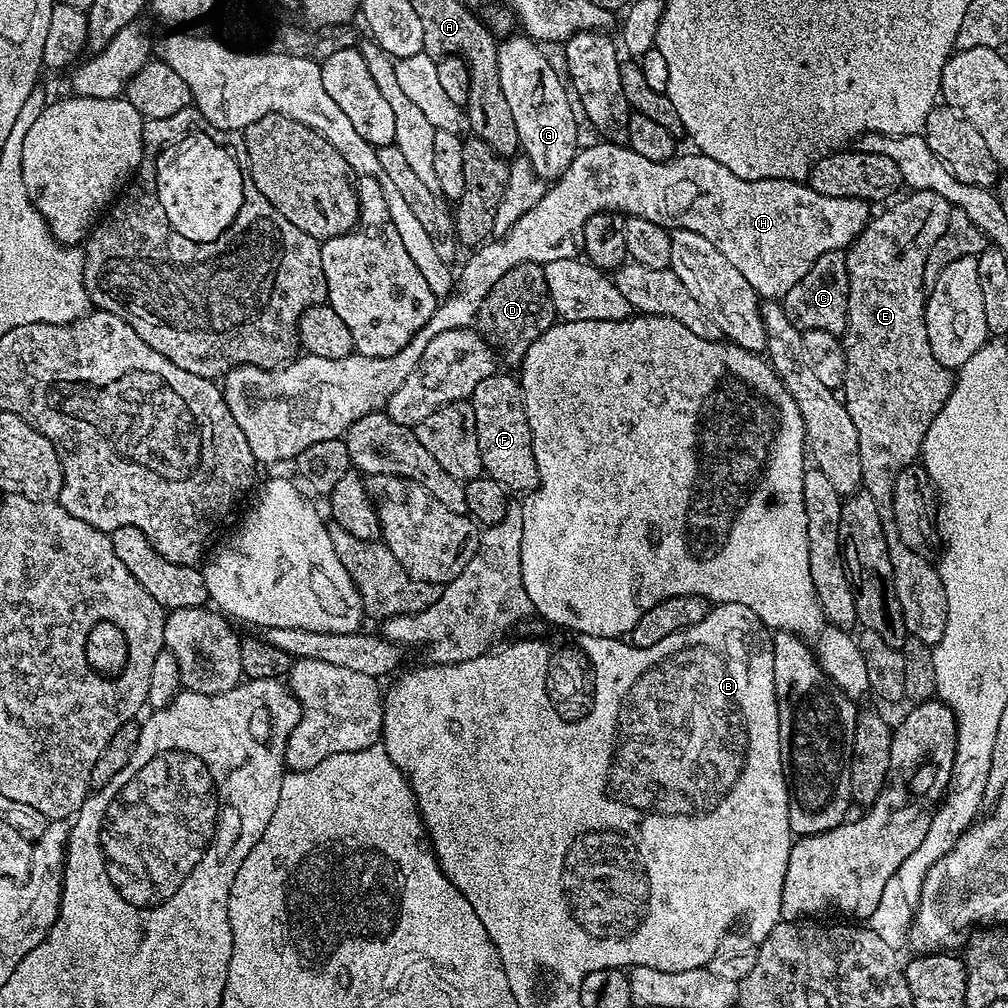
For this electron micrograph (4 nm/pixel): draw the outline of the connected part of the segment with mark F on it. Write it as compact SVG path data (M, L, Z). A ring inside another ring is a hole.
M493 374L482 378L478 386L474 386L470 403L474 410L474 426L478 434L478 450L482 450L482 466L484 472L493 480L502 485L509 494L527 494L540 485L538 462L534 458L534 446L530 434L530 422L526 418L524 409L524 391L520 388L519 379L515 375L500 376Z

